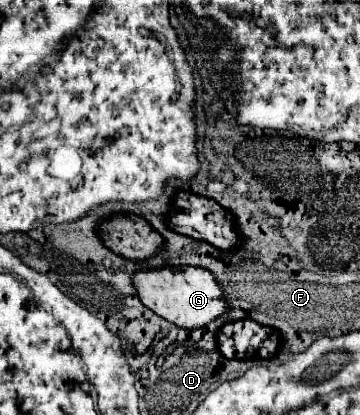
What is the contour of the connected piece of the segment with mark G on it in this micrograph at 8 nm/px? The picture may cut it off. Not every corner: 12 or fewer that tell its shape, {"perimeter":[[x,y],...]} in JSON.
{"perimeter":[[136,270],[146,308],[180,328],[228,310],[208,270]]}

